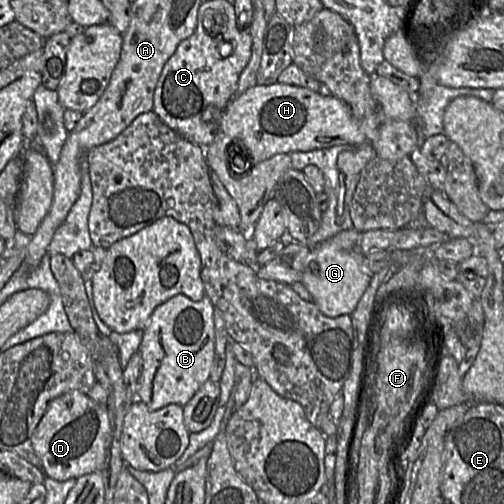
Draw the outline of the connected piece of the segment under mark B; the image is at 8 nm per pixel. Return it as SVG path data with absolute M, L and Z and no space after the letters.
M179 294L153 311L139 347L142 357L142 372L136 392L136 399L143 402L151 411L170 404L184 406L209 379L215 351L214 306L204 295L201 301L194 302Z

